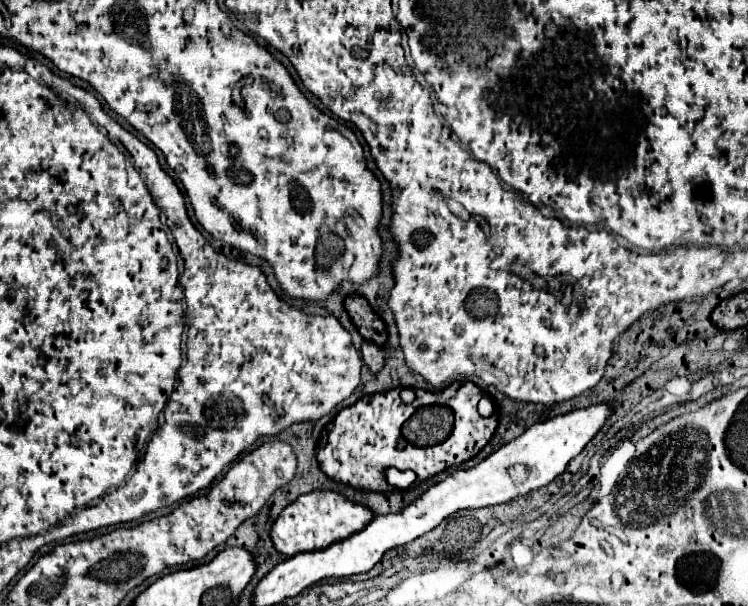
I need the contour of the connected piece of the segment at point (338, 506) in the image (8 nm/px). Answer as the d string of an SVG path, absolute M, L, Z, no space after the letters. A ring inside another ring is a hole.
M310 492L296 498L288 508L272 524L272 544L276 552L284 556L296 556L300 552L314 552L316 548L326 548L336 540L344 540L344 536L352 536L352 532L360 532L364 524L372 520L372 512L360 504L348 502L344 496L336 492Z

